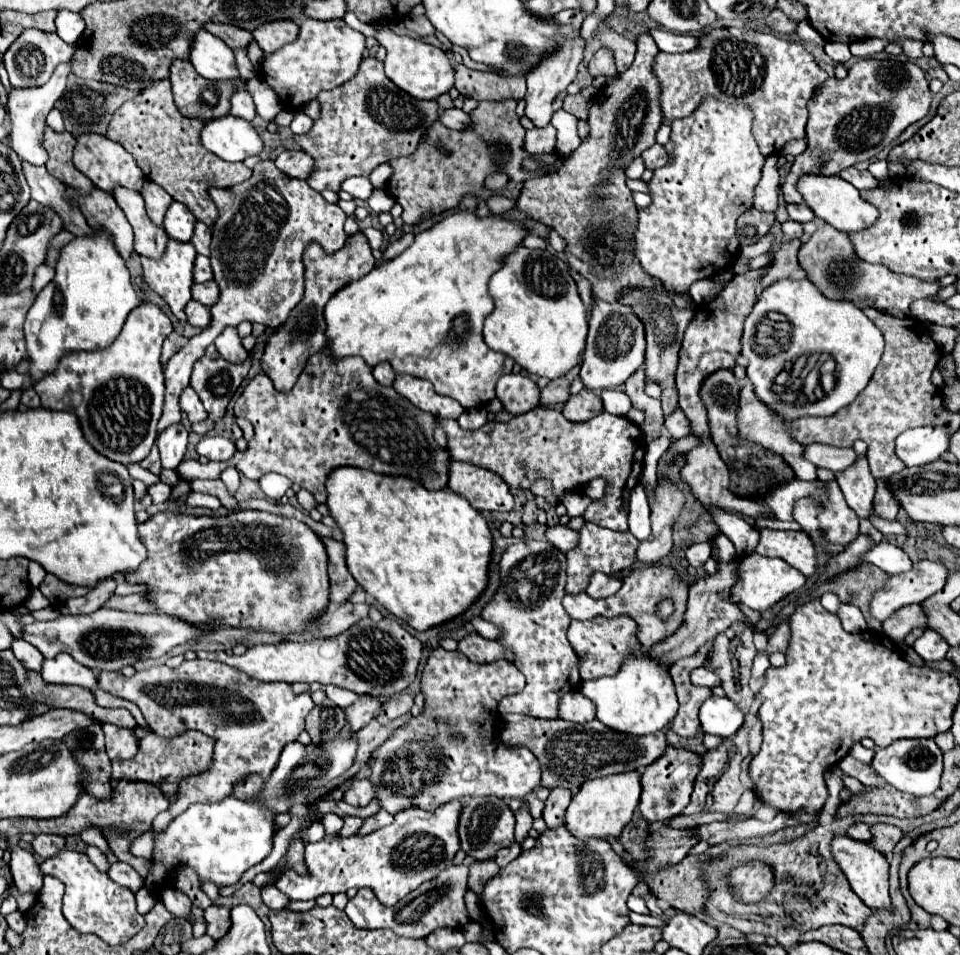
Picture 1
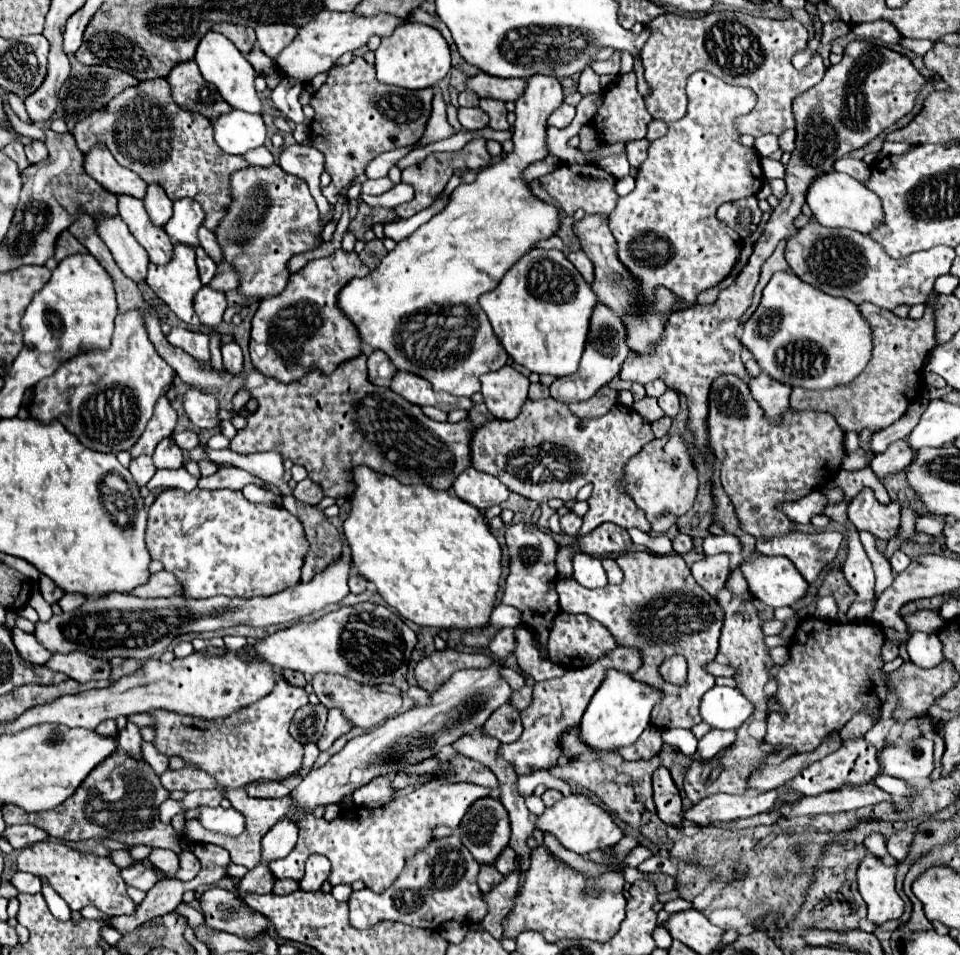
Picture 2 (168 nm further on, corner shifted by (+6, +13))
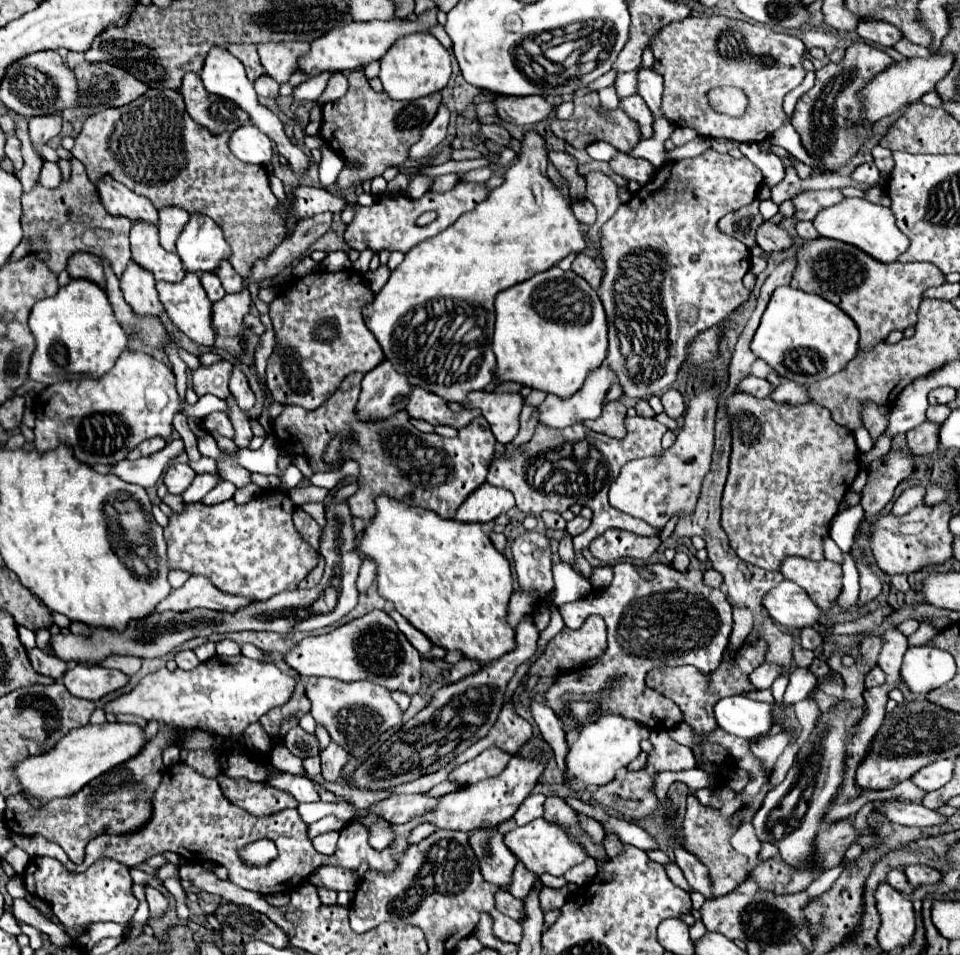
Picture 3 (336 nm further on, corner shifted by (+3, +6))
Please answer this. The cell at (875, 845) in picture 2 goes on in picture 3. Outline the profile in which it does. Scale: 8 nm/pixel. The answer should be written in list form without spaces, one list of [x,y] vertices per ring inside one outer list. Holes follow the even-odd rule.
[[[890,869],[890,873],[888,873],[888,883],[890,883],[894,889],[898,889],[898,891],[908,889],[908,885],[906,885],[906,875],[904,875],[902,871],[898,871],[898,869]]]

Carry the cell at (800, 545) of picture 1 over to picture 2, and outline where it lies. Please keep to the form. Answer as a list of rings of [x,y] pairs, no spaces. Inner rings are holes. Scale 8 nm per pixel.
[[[793,532],[783,538],[757,540],[757,550],[765,556],[785,556],[789,558],[799,574],[813,584],[817,576],[829,566],[839,550],[843,536],[839,532],[821,532],[821,534],[803,534]]]

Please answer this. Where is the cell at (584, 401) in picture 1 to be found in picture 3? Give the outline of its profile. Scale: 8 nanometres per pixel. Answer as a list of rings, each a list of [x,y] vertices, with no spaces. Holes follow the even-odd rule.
[[[608,401],[602,409],[602,415],[598,419],[590,419],[590,421],[582,421],[584,427],[604,433],[608,437],[624,437],[624,417],[626,417],[626,407],[620,401]]]

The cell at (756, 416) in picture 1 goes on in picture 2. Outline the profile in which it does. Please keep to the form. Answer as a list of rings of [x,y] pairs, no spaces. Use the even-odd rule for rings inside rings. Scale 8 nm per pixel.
[[[761,372],[761,376],[757,376],[749,382],[749,388],[751,388],[753,398],[763,406],[765,414],[771,420],[779,420],[787,412],[791,386],[777,382],[767,372]]]

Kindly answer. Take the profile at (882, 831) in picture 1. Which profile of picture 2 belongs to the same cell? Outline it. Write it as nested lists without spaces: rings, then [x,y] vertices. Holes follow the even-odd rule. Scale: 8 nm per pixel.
[[[903,830],[903,832],[897,832],[893,834],[889,840],[887,840],[887,850],[889,854],[897,860],[897,862],[903,862],[909,854],[909,846],[913,842],[913,832],[911,830]]]

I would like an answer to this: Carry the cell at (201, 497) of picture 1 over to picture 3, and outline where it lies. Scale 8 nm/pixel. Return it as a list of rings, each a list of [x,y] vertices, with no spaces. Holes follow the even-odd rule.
[[[220,479],[220,483],[202,497],[202,503],[204,505],[216,505],[216,503],[222,503],[226,499],[232,499],[234,493],[236,493],[236,487],[232,483],[228,483],[228,481]]]

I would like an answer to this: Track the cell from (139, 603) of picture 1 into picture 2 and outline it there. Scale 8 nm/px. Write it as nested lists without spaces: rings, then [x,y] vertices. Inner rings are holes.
[[[161,570],[161,572],[153,574],[145,586],[135,588],[133,594],[139,598],[169,598],[169,596],[181,596],[183,586],[177,582],[175,574]]]

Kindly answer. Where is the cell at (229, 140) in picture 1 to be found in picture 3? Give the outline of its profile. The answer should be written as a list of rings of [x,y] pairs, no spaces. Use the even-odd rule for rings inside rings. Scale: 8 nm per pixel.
[[[242,125],[230,135],[230,151],[244,163],[264,165],[272,159],[272,141],[254,125]]]

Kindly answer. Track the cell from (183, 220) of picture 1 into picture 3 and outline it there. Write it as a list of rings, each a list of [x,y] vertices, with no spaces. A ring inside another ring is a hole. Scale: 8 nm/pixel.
[[[192,213],[186,229],[178,235],[176,253],[186,271],[214,271],[222,259],[230,257],[230,247],[224,241],[222,229],[206,215]]]

